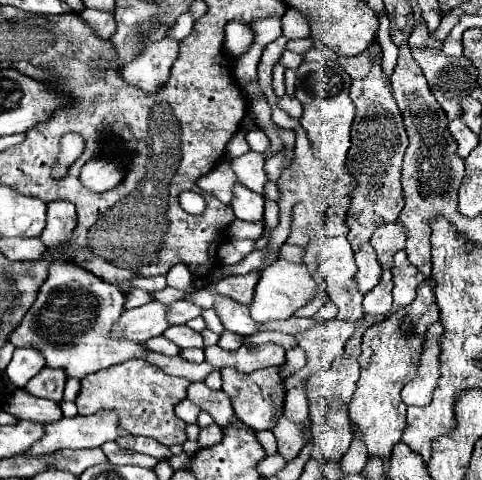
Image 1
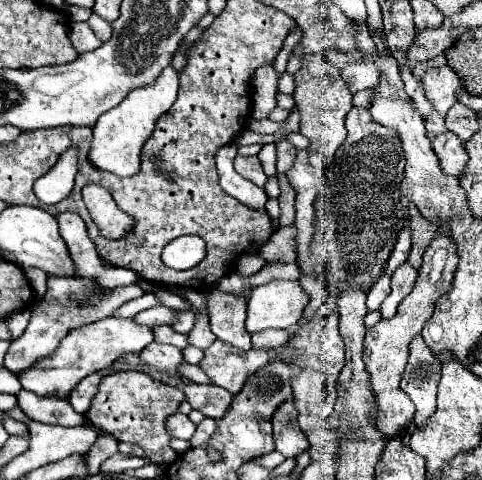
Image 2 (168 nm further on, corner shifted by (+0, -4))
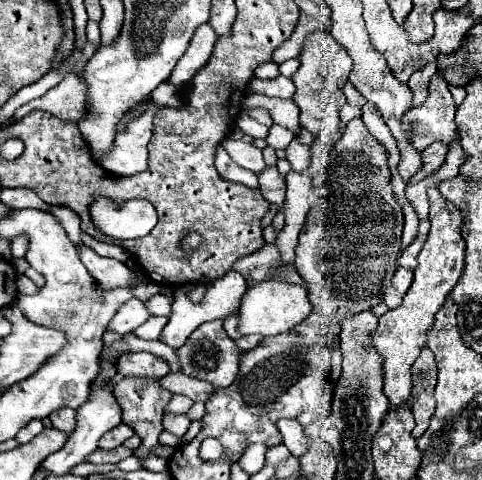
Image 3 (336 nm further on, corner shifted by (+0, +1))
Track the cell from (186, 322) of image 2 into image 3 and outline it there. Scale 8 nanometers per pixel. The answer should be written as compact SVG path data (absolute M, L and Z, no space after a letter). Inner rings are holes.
M161 294L151 296L151 298L145 300L145 302L147 302L147 308L151 310L151 314L165 314L165 316L171 314L171 304L169 304L169 300L163 298Z

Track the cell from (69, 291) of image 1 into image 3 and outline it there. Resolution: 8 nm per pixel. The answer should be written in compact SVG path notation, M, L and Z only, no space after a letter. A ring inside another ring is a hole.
M51 206L49 212L55 214L55 218L59 218L59 222L61 222L61 226L65 228L69 240L71 240L73 244L81 244L81 228L79 228L81 220L79 220L79 216L77 216L73 210L67 210L67 208L63 208L63 206Z

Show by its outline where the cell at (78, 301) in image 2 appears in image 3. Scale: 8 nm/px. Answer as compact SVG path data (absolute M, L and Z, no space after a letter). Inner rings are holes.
M85 244L77 246L77 250L79 250L81 262L89 270L89 274L97 280L97 286L101 290L127 288L131 278L139 278L141 280L141 276L137 272L131 272L123 262L113 260L113 258L103 258L103 256L95 254L95 250L91 250Z

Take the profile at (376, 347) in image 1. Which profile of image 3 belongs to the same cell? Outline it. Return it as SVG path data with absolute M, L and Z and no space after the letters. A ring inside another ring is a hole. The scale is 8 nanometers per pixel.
M435 186L427 188L427 198L429 198L429 204L431 204L431 210L429 210L429 222L431 222L431 230L429 230L429 236L425 240L425 246L421 248L419 256L417 256L417 262L419 266L415 268L415 278L413 278L413 284L411 288L407 290L405 298L403 298L403 304L395 310L389 310L387 314L383 314L379 318L379 326L375 330L375 334L371 334L373 338L373 346L383 354L383 382L385 382L385 394L389 398L389 402L393 406L399 406L403 402L407 402L411 398L411 386L413 386L413 380L411 380L411 366L415 362L415 358L421 354L423 346L427 344L427 330L431 330L433 322L435 322L435 314L439 312L439 308L445 304L449 292L455 288L463 268L465 268L465 242L463 242L463 236L461 236L461 226L463 226L463 216L459 212L457 206L449 204Z

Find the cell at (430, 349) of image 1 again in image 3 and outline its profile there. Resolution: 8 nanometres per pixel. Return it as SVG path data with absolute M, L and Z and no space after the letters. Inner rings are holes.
M423 348L421 356L413 364L411 412L413 412L415 422L417 422L417 426L411 432L413 438L419 438L429 428L429 420L431 420L431 416L435 412L435 398L433 398L435 382L437 382L435 358L433 358L429 348Z

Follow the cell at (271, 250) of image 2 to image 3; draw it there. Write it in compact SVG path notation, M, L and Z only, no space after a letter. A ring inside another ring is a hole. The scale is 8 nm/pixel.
M265 244L261 250L239 258L231 270L243 274L243 278L251 278L253 282L263 282L271 278L271 268L281 264L281 256L275 244Z

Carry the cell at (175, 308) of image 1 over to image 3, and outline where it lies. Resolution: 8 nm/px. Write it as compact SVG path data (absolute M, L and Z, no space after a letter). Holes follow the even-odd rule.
M131 298L131 302L125 302L115 318L107 324L107 330L115 330L115 334L127 334L133 332L137 326L141 326L149 318L149 312L145 304L137 298Z

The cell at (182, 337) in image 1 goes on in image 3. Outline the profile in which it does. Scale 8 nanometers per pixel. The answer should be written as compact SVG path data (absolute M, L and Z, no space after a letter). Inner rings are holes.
M149 316L139 328L133 330L133 334L143 340L159 340L159 334L165 328L165 324L167 324L165 316Z

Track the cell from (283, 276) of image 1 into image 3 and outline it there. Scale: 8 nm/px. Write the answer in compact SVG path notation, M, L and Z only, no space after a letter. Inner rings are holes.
M265 280L251 286L241 302L239 310L239 334L259 334L259 336L277 336L301 322L311 312L311 302L307 298L307 288L297 284L285 284L279 280Z

